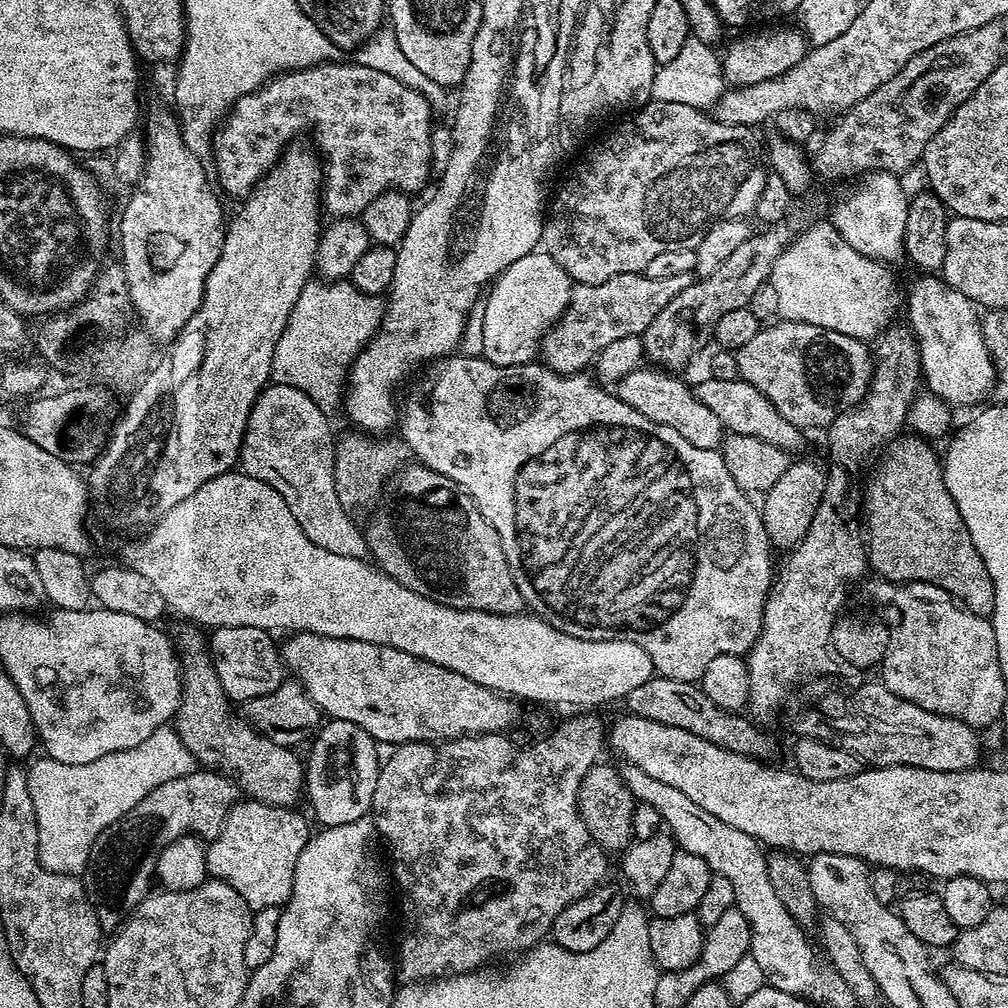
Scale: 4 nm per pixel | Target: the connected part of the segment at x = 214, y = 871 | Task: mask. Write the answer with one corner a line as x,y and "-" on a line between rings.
247,798
237,802
228,812
226,822
216,835
216,839
207,845
209,877
234,886
234,890
242,894
242,902
246,902
246,906
253,910
280,908
287,904
294,886
294,866
298,866
298,854
302,854
310,835
309,817
307,815
304,817
302,813
296,811
300,810
295,807
270,806

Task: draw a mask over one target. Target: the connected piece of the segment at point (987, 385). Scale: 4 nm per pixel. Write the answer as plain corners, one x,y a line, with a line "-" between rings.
920,274
908,288
907,327
916,337
920,351
923,383
931,395
949,406
979,405
984,395
996,387
996,368
984,341
982,316
977,305
966,294
954,290
936,274

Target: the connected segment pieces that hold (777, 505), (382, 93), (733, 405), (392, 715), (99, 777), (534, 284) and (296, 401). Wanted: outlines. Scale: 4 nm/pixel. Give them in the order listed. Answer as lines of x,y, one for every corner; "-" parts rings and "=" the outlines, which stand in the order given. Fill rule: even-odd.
800,460
789,463
788,468
778,482
763,495
760,504
763,526
768,540
777,549
790,550
799,544
810,528
817,508
824,499
827,473
812,460
=
333,62
331,64
315,64
309,68
296,68
293,72
282,72
278,76
273,76
261,88
254,90
250,94
246,94
242,98
238,98
236,103
228,110
228,115
224,117
222,123
217,127
210,149
211,159
216,159
216,172
214,168
214,176
218,181
218,188
225,197
240,196
247,197
248,193
255,188
258,181
272,168
276,167
276,163
280,161
284,155
284,149
293,143
292,140
296,136
296,132
316,132
316,144
319,159
322,161
322,208
325,213
329,212
332,218
356,218
368,209
372,203
379,199
381,193
387,193
390,186
399,190
404,194
416,192
428,180
428,175
434,172
432,167
432,129
434,121
432,121
433,105
428,103
428,99
416,90
410,90
410,86
402,86
402,82
398,82
398,78
390,78
390,74
382,74
382,70
370,70
368,66
362,66
355,62
=
705,378
700,385
695,385
694,391
698,402
703,402
717,416
718,422
724,424
729,433
737,432
754,438
762,438
762,442
770,442
770,446
778,446
783,452
789,454
795,454
804,444
805,433
790,422
786,422
786,418
778,414
770,398
754,390
750,382
739,378
734,380
=
297,632
289,635
287,639
288,641
282,644
283,663
286,665
287,671
299,681
301,687
304,688
305,695
312,701
313,705
315,705
325,717
333,720
354,722
354,726
362,726
362,730
366,730
366,734
370,734
373,740
379,742
381,745
388,744
387,746
399,746
413,742
447,742
449,740
461,740
464,736
484,736
488,732
504,734
519,721
516,720
519,718
520,712
516,709
518,704
515,699
497,694
494,689
482,686
478,682
474,682
454,670
446,670
434,662
426,662
425,660
414,658
414,654
406,654
402,650
394,650
390,646
382,646
381,644
358,642
357,640
343,640
342,638
330,638
329,636
319,636
313,632
=
172,726
154,730
146,742
138,742
138,746
130,746
130,750
118,750
114,754
106,754
106,758
94,758
94,762
63,764
47,758
35,760
28,768
28,785
30,798
34,798
34,818
38,824
38,854
46,870
67,876
80,876
83,873
98,834
134,810
134,806
138,806
138,802
142,802
150,790
162,786
162,782
185,777
198,768
196,759
=
543,250
524,255
516,262
511,263
506,271
501,272
493,281
489,287
490,294
483,301
485,304
480,326
481,357
496,366
531,363
539,351
540,341
568,308
573,287
574,282
562,270
562,266
558,266
554,258
550,258
548,253
=
269,383
260,397
254,402
248,419
248,429
244,431
244,440
240,443
238,464
250,478
258,478
266,482
290,506
290,514
298,518
298,526
302,526
302,534
314,542
314,546
322,546
322,550
330,550
330,554
342,554
342,558
365,559
369,555
368,540
364,537
361,525
352,521
353,513
338,502
338,490
334,486
334,470
332,463
336,456
336,440
332,436
332,424
329,413
321,410
310,397
294,390
285,384

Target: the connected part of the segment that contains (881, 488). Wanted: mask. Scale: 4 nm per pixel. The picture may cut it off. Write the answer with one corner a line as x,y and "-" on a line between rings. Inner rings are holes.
901,434
886,445
888,457
869,478
864,500
862,496
862,524
868,527
866,547
869,569
877,577
901,586
908,586
911,580
916,584
933,584
944,591
941,593
959,601
969,612
991,617
994,610
994,582
990,574
986,574
986,562
982,562
982,554
978,554
970,538
970,530
966,530
966,522
962,522
962,514
958,506
954,506
954,498
950,498
950,490
946,490
941,457
938,452
936,456
931,447
935,448
925,437

